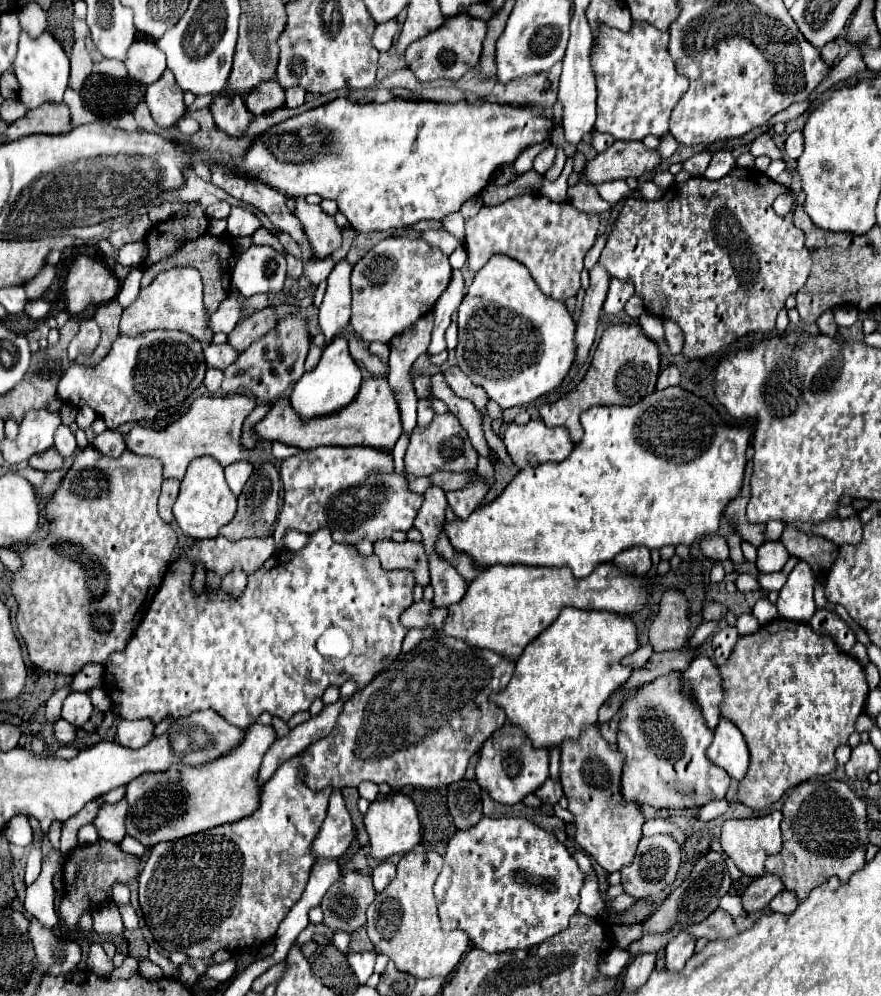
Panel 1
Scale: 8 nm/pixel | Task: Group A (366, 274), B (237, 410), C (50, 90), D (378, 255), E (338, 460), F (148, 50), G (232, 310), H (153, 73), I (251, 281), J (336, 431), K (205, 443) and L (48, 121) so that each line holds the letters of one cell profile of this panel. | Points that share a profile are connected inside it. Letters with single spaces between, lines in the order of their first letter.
A D
B K
C
E
F H
G
I
J
L

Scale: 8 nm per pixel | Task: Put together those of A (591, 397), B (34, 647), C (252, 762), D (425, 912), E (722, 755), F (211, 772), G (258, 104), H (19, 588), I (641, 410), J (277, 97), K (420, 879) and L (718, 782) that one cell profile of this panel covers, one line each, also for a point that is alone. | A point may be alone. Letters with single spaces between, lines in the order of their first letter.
A
B H
C F
D K
E
G J
I
L

